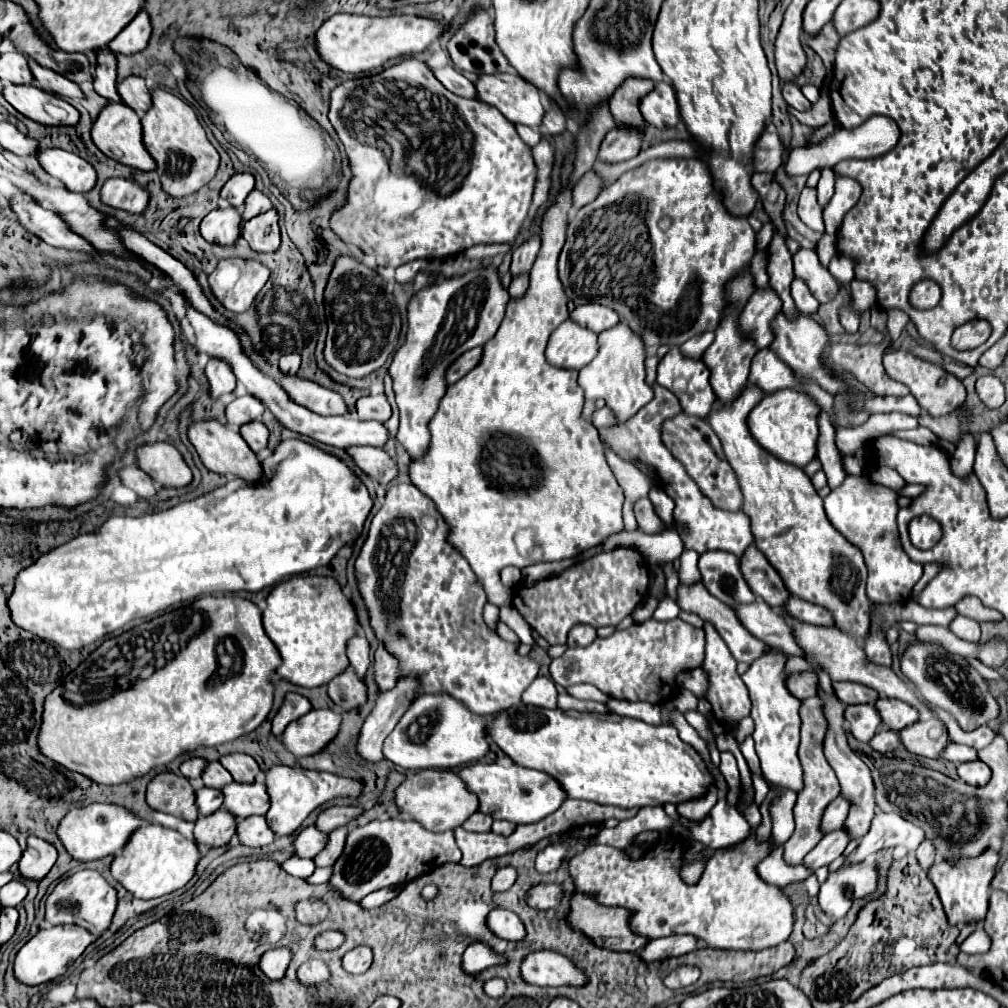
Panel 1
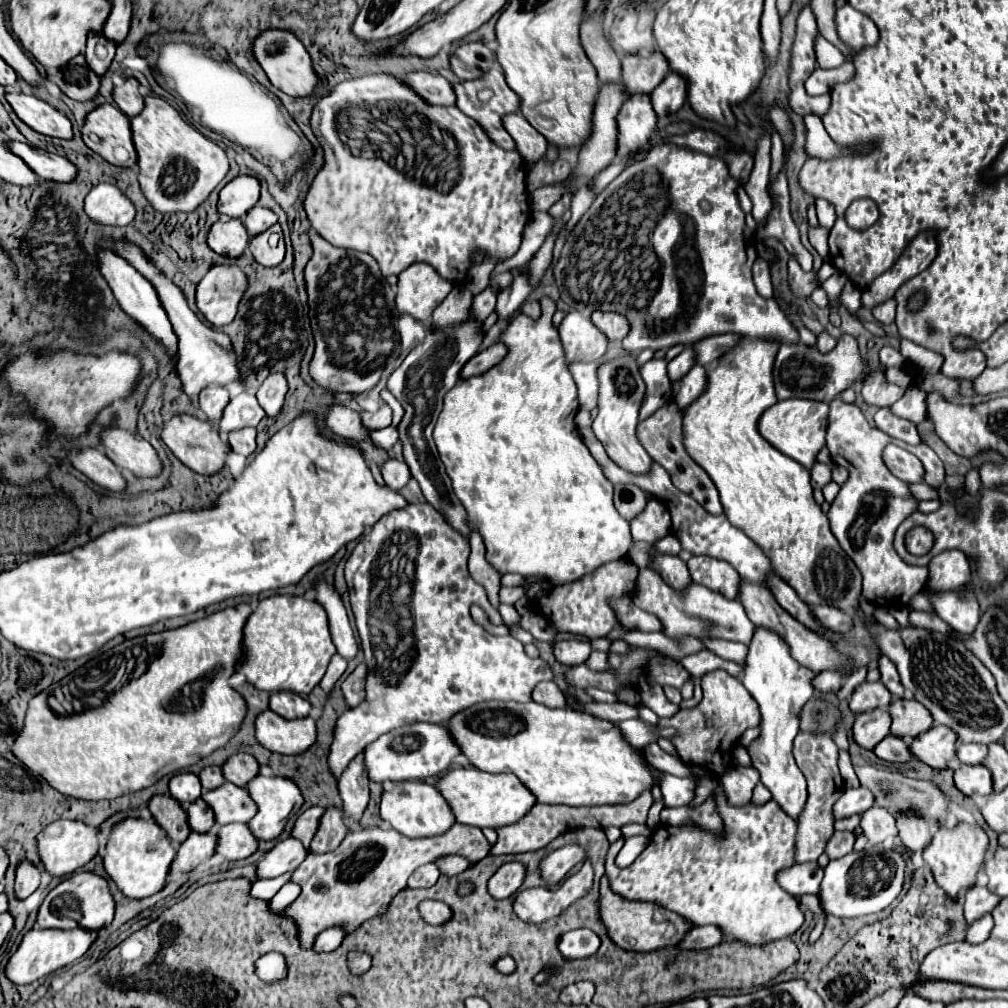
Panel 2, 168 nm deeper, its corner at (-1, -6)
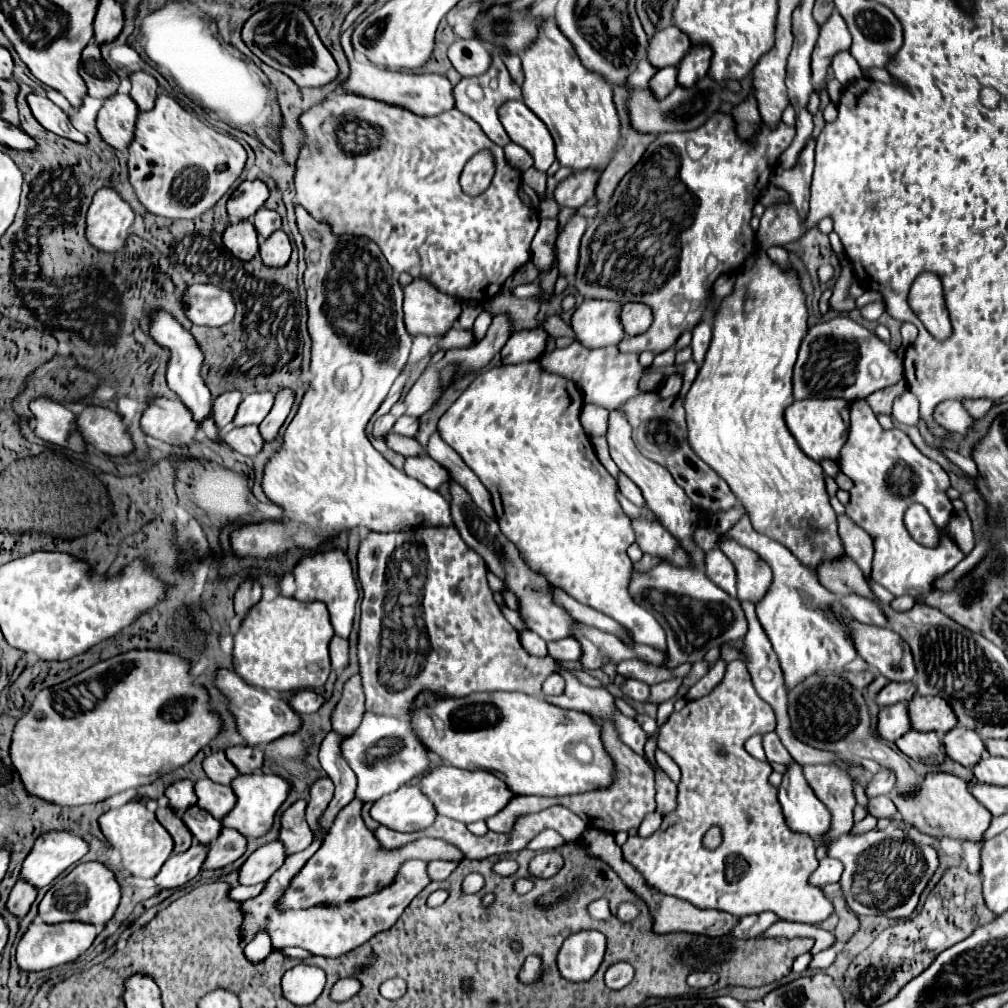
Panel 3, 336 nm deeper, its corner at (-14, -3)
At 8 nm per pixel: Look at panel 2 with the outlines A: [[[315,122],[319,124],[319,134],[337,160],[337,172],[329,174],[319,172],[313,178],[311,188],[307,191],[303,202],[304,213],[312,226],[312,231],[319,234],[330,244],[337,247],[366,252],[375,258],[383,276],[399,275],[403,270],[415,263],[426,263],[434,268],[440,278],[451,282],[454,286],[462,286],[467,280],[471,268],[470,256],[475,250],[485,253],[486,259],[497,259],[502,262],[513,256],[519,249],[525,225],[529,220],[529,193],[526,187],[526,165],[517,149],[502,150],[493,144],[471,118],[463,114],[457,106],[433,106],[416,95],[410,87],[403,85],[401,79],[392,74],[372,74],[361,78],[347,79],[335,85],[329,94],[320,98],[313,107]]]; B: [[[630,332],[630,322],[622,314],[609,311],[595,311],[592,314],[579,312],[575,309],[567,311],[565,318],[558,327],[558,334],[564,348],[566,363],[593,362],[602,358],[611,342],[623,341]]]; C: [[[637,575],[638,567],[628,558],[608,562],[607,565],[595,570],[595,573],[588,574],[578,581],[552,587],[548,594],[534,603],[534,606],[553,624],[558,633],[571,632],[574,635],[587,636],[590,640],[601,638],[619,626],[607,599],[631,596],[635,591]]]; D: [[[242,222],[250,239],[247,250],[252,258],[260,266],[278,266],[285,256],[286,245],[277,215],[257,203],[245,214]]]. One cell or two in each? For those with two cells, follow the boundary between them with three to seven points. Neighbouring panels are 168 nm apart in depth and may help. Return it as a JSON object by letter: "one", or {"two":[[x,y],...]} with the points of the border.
{"A":"one","B":{"two":[[590,314],[592,323],[610,342]]},"C":"one","D":{"two":[[277,223],[275,222],[260,233],[249,238]]}}

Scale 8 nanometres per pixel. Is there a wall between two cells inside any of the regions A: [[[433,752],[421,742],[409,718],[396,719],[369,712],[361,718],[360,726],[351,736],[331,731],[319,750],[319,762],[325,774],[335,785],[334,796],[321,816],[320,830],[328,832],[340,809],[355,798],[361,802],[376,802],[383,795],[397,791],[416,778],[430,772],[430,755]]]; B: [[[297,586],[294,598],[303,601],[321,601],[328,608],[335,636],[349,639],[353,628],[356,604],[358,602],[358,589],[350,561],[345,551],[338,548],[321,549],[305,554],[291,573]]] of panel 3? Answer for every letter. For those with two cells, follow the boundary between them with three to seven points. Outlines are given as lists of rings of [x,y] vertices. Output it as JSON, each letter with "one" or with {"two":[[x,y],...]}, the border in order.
{"A":{"two":[[347,736],[340,744],[340,753],[355,775],[355,797]]},"B":"one"}

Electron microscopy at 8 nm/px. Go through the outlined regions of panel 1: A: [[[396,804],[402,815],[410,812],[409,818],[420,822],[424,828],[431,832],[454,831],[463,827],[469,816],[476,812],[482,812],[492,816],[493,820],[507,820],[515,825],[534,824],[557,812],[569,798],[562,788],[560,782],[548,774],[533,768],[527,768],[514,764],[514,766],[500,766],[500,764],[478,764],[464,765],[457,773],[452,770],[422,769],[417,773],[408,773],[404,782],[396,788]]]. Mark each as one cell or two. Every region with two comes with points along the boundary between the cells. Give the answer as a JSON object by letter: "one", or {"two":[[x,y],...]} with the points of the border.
{"A":{"two":[[457,772],[465,785],[477,797],[479,802],[478,810]]}}

